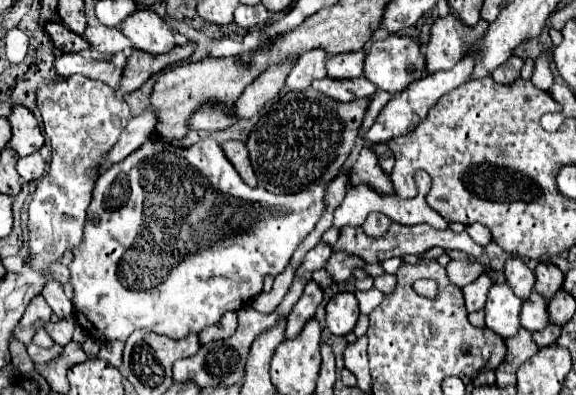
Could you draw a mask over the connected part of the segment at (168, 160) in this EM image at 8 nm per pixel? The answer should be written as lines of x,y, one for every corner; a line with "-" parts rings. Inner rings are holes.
152,139
150,143
144,143
140,149
130,153
122,163
114,163
110,169
102,171
98,177
98,183
94,187
94,199
88,207
88,217
86,217
86,231
80,247
76,247
74,261
70,263
70,273
72,273
72,287
74,287
74,305
76,305
75,318
78,324
85,329
90,325
96,328
96,339
98,341
108,341
108,339
120,339
126,341
132,331
136,329
150,329
158,335
166,335
170,339
182,339
188,333
200,333
204,327
218,323
218,319
226,311
238,311
244,307
252,297
256,297
262,291
262,281
264,275
276,277
290,265
290,257
296,251
296,247
308,237
310,231
314,231
316,223
320,221
326,205
324,205
324,195
326,187
324,185
314,185
306,191
298,191
292,195
274,195
266,191
264,187
248,187
238,171
232,167
228,157
224,155
222,147
214,139
198,141
196,145
182,149
174,147
168,141
162,139

